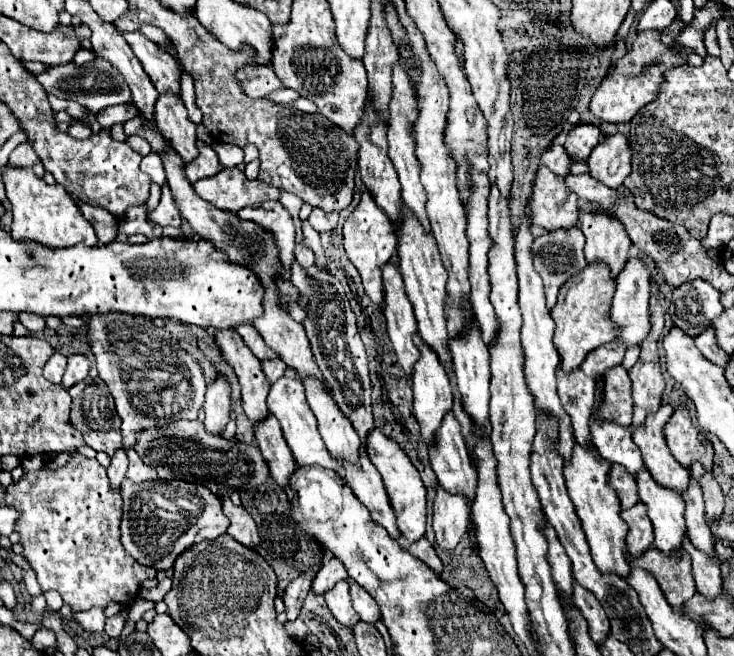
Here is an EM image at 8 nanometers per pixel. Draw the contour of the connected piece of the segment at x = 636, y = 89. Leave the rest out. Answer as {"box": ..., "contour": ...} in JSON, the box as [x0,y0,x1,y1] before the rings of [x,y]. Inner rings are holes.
{"box":[589,30,687,124],"contour":[[[657,30],[639,32],[633,46],[631,46],[631,50],[621,60],[617,60],[613,72],[609,72],[605,76],[605,80],[599,84],[599,88],[595,90],[595,94],[589,102],[591,114],[597,116],[603,122],[613,122],[613,124],[629,122],[639,112],[639,108],[645,106],[649,100],[653,100],[655,94],[659,92],[659,82],[661,82],[663,70],[669,70],[671,66],[685,64],[685,62],[687,62],[687,56],[671,52],[659,40]]]}

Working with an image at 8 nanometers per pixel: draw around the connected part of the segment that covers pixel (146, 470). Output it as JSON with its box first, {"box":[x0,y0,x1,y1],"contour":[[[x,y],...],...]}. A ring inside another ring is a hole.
{"box":[125,450,155,482],"contour":[[[125,450],[127,458],[129,458],[129,470],[127,470],[127,478],[131,478],[133,482],[143,482],[143,480],[155,480],[155,468],[147,466],[139,454],[135,450]]]}

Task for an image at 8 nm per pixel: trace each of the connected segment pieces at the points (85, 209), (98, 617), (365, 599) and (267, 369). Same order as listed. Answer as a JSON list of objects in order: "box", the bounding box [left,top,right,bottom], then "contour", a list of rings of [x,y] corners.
[{"box":[77,200,115,244],"contour":[[[77,200],[77,206],[81,210],[81,214],[93,224],[95,232],[97,232],[97,238],[101,244],[107,244],[107,242],[113,242],[115,240],[115,216],[111,216],[107,210],[103,210],[101,206],[91,206],[87,202],[81,202]]]},{"box":[73,608,105,634],"contour":[[[91,608],[91,610],[85,610],[85,612],[75,612],[73,620],[85,632],[91,632],[91,634],[101,634],[103,628],[105,628],[105,614],[103,614],[101,608]]]},{"box":[349,578,381,626],"contour":[[[349,578],[349,584],[351,584],[351,602],[353,602],[353,608],[357,610],[357,614],[361,616],[363,622],[375,626],[381,620],[379,606],[375,604],[375,600],[355,580]]]},{"box":[261,358,287,384],"contour":[[[275,358],[275,360],[267,360],[267,362],[263,362],[261,368],[263,368],[263,374],[265,374],[267,382],[271,384],[271,382],[275,382],[275,378],[281,378],[281,376],[283,376],[287,364],[285,364],[281,358]]]}]

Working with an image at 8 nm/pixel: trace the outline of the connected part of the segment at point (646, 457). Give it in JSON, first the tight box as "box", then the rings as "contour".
{"box":[633,404,689,496],"contour":[[[663,404],[661,410],[649,414],[645,418],[645,424],[639,426],[639,430],[633,430],[633,442],[639,446],[643,462],[651,472],[653,480],[659,482],[659,486],[683,496],[683,492],[689,486],[689,470],[679,466],[675,458],[671,458],[671,452],[663,438],[663,428],[671,414],[673,408],[669,404]]]}

